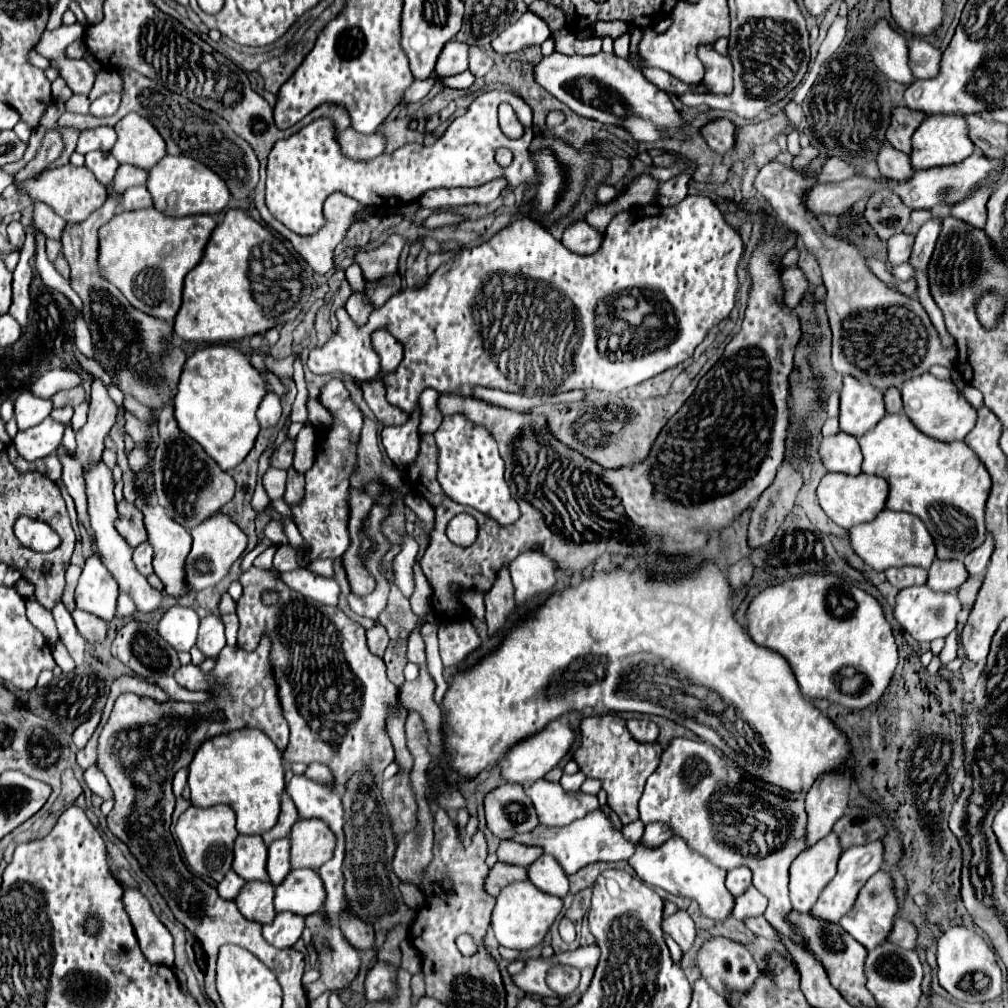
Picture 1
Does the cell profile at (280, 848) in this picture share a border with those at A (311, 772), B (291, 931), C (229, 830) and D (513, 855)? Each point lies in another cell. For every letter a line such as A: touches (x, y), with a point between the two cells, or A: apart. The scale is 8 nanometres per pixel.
A: apart
B: apart
C: apart
D: apart

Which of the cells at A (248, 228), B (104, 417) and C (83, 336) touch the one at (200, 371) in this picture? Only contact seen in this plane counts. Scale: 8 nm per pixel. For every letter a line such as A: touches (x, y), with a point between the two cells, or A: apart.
A: touches (220, 342)
B: apart
C: apart

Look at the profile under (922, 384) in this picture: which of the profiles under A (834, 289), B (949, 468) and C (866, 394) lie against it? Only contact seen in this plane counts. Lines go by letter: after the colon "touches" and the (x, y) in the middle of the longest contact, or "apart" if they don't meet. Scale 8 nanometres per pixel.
A: touches (912, 378)
B: touches (928, 434)
C: apart

